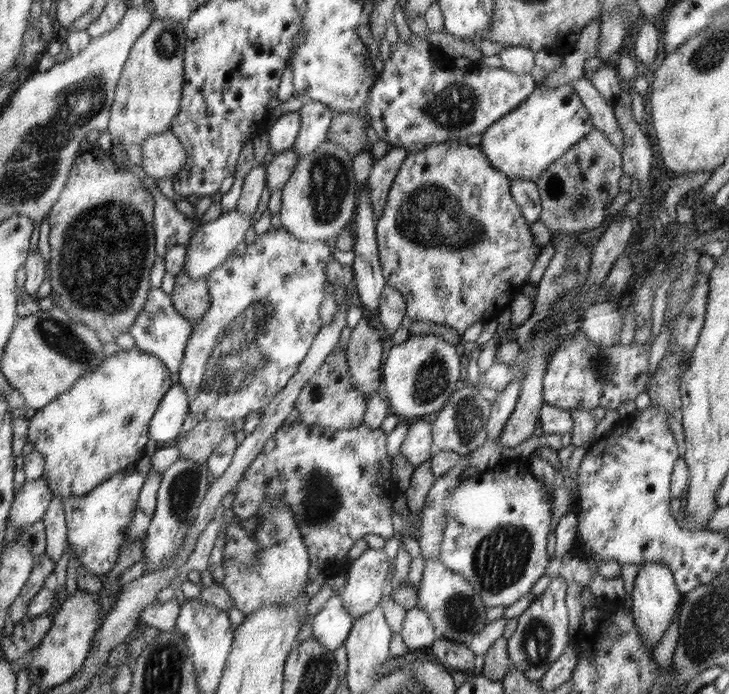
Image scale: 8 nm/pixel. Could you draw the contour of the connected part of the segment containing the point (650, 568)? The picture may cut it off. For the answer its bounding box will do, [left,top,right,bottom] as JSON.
[632,561,683,652]

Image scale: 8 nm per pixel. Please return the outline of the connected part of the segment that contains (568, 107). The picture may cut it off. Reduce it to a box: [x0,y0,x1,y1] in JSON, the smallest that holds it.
[478,83,595,182]

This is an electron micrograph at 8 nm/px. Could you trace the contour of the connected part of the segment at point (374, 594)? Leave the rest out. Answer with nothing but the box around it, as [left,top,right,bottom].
[340,548,390,620]

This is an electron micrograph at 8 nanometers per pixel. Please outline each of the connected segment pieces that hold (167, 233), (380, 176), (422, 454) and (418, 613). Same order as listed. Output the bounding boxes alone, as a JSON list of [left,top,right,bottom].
[[141,175,196,258],[365,147,408,219],[399,418,435,467],[399,606,437,651]]

